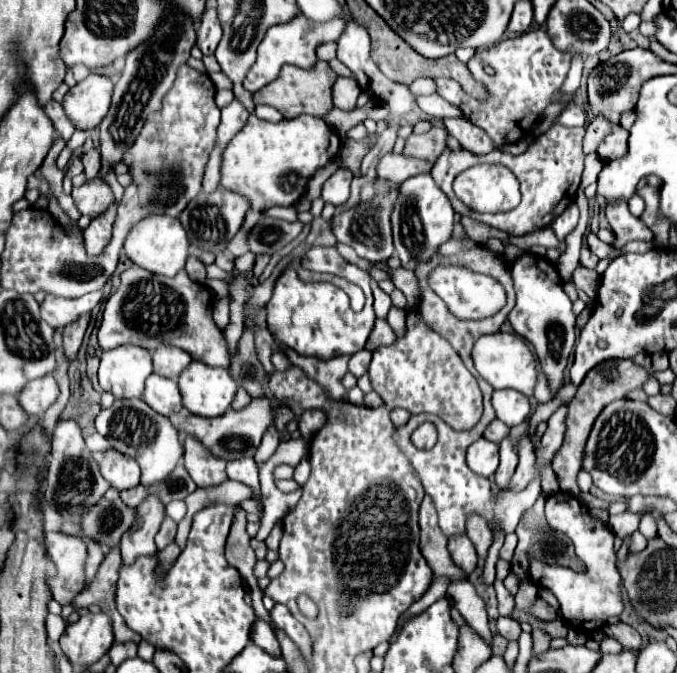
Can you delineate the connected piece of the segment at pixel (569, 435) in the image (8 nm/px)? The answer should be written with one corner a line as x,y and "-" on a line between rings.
610,359
606,363
600,363
598,367
594,367
594,371
590,371
590,375
586,375
586,379
580,383
577,389
576,397
568,403
564,441
562,441
562,447
552,457
552,469
558,475
558,479
562,481
562,491
572,493
574,497
580,495
580,489
578,489
578,483
576,483
576,475
582,469
584,445
586,445
588,433
590,433
598,413
608,403
612,403
616,399
624,399
630,389
642,387
646,379
648,379
648,373
642,367
634,365
630,359
622,359
622,361
620,359

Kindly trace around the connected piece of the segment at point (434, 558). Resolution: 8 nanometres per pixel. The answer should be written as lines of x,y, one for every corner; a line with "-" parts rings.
425,495
422,505
420,505
420,551
424,559
428,561
428,567
432,569
434,579
438,577
448,577
450,583
458,579
466,579
464,569
460,569
448,549
446,549
448,539
442,535
438,527
437,512
434,511
434,503
430,495

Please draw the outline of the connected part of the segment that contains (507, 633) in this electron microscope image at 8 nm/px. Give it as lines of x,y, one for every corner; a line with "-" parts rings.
500,617
498,619
498,633
502,637
506,637
508,641
518,641
522,629
520,629
520,623
512,617

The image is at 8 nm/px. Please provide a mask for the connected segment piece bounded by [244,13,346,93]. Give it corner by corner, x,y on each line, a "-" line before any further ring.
296,15
294,21
290,19
290,23
280,23
274,25
266,31
262,43
258,45
258,57
256,63
252,65
252,69
246,75
244,87
248,91
260,91
262,87
266,87
268,83
272,83
274,79
278,79
282,65
290,63
296,65
300,69
314,69
314,65
318,63
318,55
316,55
316,47
326,43
326,41
338,41
338,35
342,35
346,23
342,23
342,19
332,19
330,23
314,23
312,19
306,19
306,15

